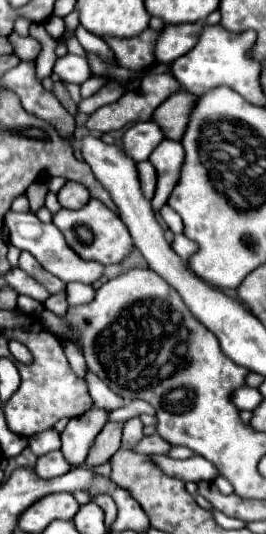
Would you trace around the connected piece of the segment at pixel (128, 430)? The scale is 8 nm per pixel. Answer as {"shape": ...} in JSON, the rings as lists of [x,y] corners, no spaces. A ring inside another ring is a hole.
{"shape":[[[129,418],[125,424],[123,424],[123,444],[121,448],[129,450],[133,448],[139,438],[143,438],[143,422],[139,418]]]}

